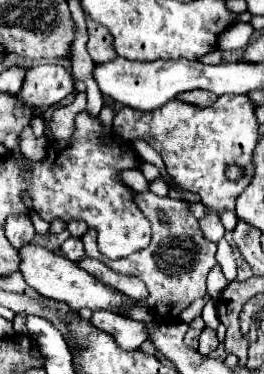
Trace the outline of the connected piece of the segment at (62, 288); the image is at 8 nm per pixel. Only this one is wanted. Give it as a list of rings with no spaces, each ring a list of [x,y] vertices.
[[[27,244],[19,252],[21,252],[21,274],[23,274],[25,282],[41,296],[57,300],[57,302],[65,302],[73,310],[79,310],[79,308],[89,308],[93,312],[107,310],[107,312],[113,312],[113,314],[119,314],[119,316],[125,316],[125,318],[131,318],[137,322],[153,322],[153,314],[149,312],[149,308],[143,308],[137,304],[125,306],[125,300],[129,300],[125,294],[121,294],[119,290],[115,290],[111,286],[105,286],[95,276],[81,270],[77,264],[53,254],[51,250]]]

